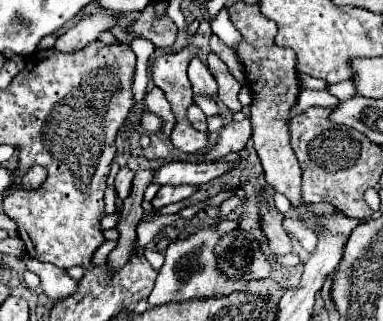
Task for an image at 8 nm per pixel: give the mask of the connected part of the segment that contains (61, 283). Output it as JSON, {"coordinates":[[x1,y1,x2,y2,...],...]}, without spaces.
{"coordinates":[[30,256,22,258,26,268,34,274,40,276,40,286,44,290,44,294,50,298,52,304,62,302,62,298,68,298,70,294,74,294,74,290,78,290,78,280,70,278,66,274,66,270,54,266,54,264,46,264,46,262,38,262]]}

